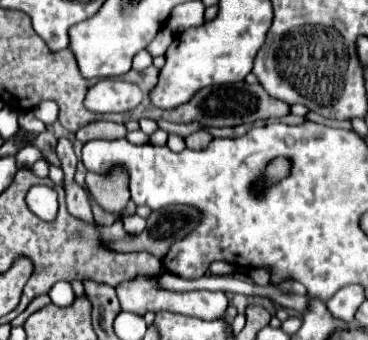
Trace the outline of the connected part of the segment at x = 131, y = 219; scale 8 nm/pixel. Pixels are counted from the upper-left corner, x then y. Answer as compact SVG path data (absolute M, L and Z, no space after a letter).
M124 214L122 222L125 230L131 234L141 233L144 230L144 228L146 228L147 225L146 220L141 218L137 214L134 215Z

